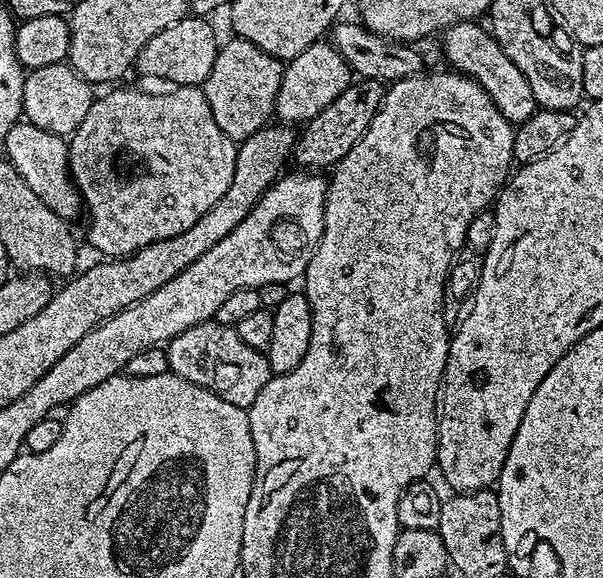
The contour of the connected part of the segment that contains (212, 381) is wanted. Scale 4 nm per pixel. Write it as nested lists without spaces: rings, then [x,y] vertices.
[[[217,319],[206,320],[184,330],[184,334],[170,341],[167,356],[170,371],[175,376],[201,388],[209,388],[217,392],[224,402],[232,402],[232,406],[243,410],[256,402],[256,394],[264,390],[272,375],[269,355],[252,350],[252,346],[240,338],[237,327],[220,324]]]

